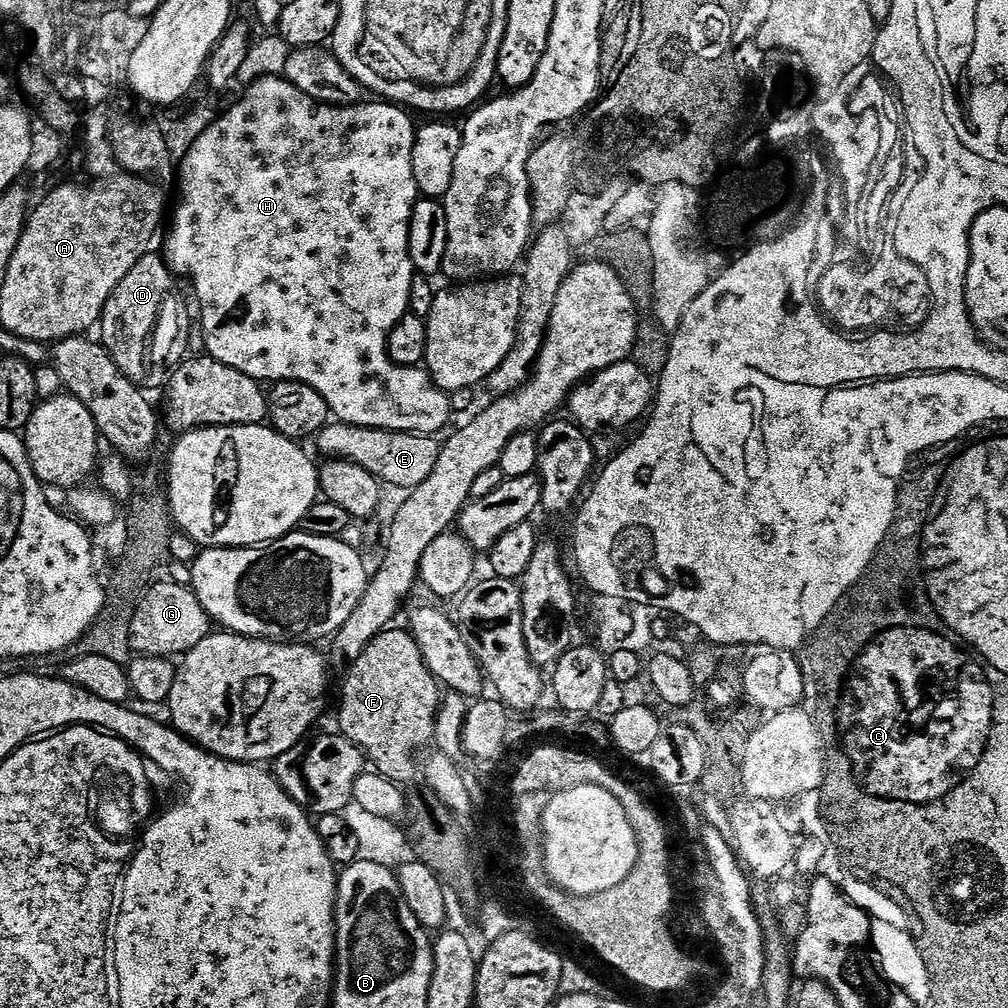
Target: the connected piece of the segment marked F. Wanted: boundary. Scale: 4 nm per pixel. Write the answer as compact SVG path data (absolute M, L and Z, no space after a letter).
M385 630L362 650L360 657L351 661L347 669L348 677L344 680L344 689L340 692L340 728L339 735L359 746L361 752L370 761L371 767L395 784L407 785L407 780L418 776L418 760L416 755L424 743L434 737L436 712L440 708L442 688L432 671L422 658L422 650L418 650L418 642L414 642L411 632L401 630L392 632Z

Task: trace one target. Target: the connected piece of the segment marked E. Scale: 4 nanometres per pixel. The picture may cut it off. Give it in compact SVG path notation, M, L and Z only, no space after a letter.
M339 422L325 424L324 429L316 433L314 443L324 458L354 462L385 485L393 484L396 488L404 488L403 490L414 489L426 482L426 478L430 478L430 470L434 470L434 462L438 462L441 446L441 441L435 435L388 432L384 428L363 428Z

